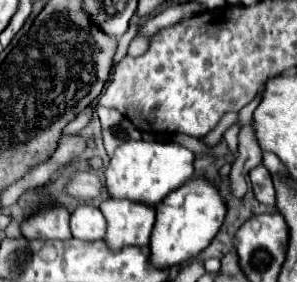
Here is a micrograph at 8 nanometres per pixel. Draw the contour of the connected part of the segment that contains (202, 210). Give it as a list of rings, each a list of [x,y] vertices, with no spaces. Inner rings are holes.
[[[205,176],[189,178],[167,198],[163,198],[155,208],[157,208],[157,220],[149,248],[153,250],[153,264],[169,264],[169,266],[191,260],[199,252],[203,252],[221,230],[227,216],[225,200],[221,198],[215,184]]]

